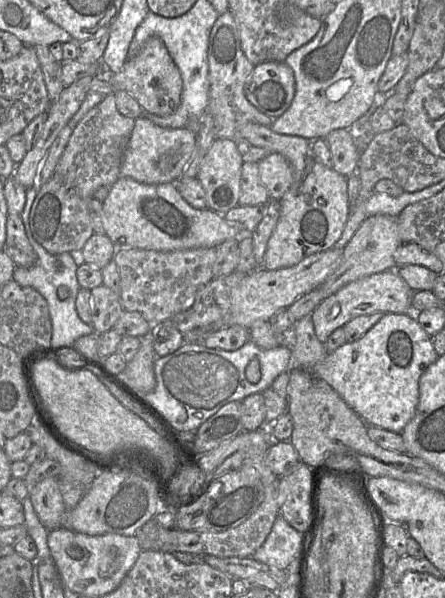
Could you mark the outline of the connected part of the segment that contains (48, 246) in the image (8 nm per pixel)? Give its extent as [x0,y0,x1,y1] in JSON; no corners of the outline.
[29,94,135,254]

